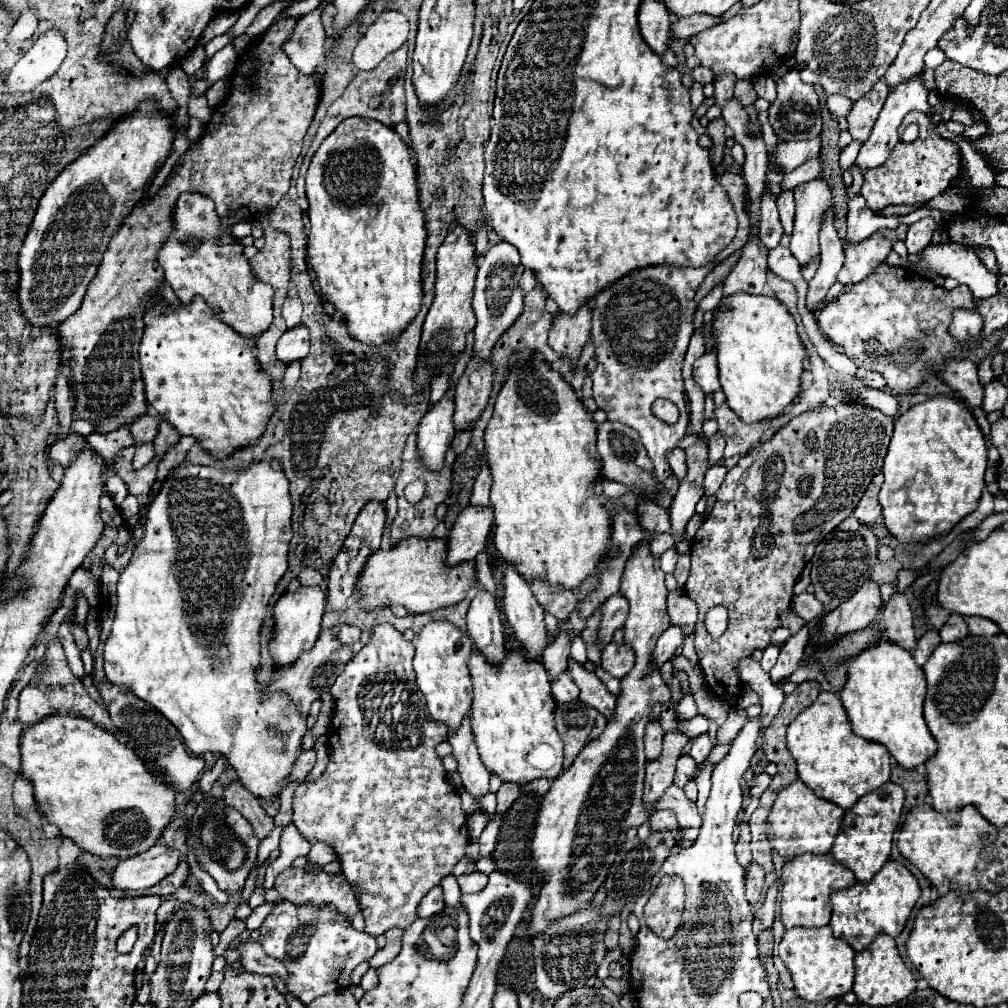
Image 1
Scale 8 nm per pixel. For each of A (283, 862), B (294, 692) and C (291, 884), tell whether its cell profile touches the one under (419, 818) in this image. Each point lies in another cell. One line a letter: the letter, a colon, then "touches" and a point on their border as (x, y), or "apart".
A: touches (300, 833)
B: touches (340, 673)
C: touches (354, 890)

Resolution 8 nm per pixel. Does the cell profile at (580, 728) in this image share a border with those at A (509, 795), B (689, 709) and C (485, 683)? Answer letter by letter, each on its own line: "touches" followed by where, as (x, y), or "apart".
A: apart
B: apart
C: touches (559, 737)

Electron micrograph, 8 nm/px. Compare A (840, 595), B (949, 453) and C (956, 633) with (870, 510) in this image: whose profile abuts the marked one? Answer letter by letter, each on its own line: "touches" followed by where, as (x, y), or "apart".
A: touches (859, 520)
B: touches (878, 493)
C: apart

